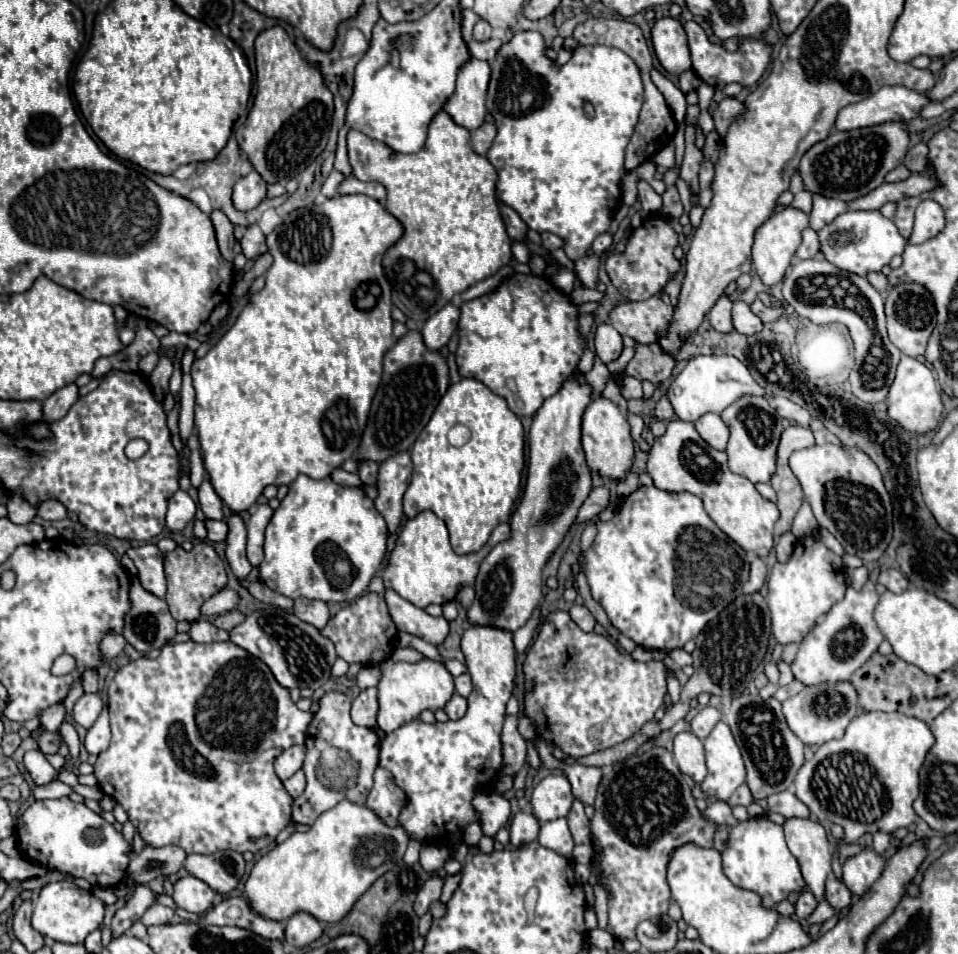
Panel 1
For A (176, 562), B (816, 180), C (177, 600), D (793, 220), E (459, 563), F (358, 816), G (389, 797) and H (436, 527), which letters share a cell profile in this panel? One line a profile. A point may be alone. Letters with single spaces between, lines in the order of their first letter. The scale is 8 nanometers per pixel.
A C
B
D
E H
F
G

